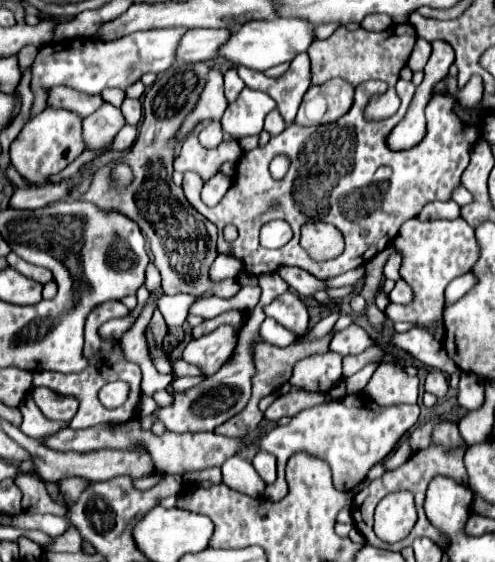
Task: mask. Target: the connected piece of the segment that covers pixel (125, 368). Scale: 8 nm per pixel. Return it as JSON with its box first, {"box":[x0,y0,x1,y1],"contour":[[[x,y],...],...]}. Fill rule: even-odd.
{"box":[32,301,142,429],"contour":[[[106,301],[102,305],[98,305],[86,319],[86,349],[84,349],[84,357],[88,359],[88,369],[82,369],[80,373],[68,373],[68,375],[62,375],[56,371],[39,371],[34,372],[32,379],[32,385],[34,387],[48,387],[50,391],[58,393],[58,395],[70,395],[74,399],[78,399],[78,417],[72,419],[70,427],[72,429],[88,429],[88,427],[94,427],[94,425],[100,425],[100,423],[110,423],[110,425],[122,425],[122,423],[128,423],[132,421],[136,415],[138,415],[138,401],[140,401],[140,379],[142,379],[142,373],[140,373],[140,367],[132,361],[126,359],[124,351],[122,351],[122,343],[120,339],[104,339],[98,335],[98,329],[102,323],[110,321],[110,319],[120,319],[120,317],[126,317],[130,315],[130,309],[122,303],[122,301]],[[110,381],[126,381],[130,383],[130,397],[128,401],[122,405],[122,411],[108,411],[100,399],[98,399],[98,391],[102,385],[110,383]]]}

